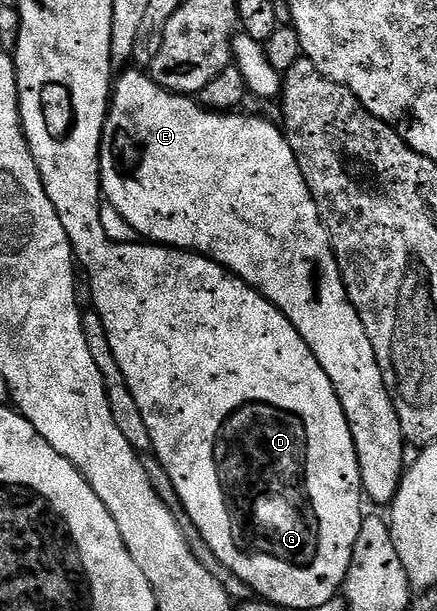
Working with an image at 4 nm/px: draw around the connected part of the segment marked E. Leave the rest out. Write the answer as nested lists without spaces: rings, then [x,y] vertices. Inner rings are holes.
[[[132,70],[125,71],[122,75],[120,72],[111,92],[109,115],[105,119],[105,128],[101,138],[101,189],[104,198],[112,207],[119,209],[119,213],[123,213],[123,217],[127,217],[127,221],[137,230],[138,236],[142,240],[175,247],[182,251],[196,251],[199,255],[214,259],[220,267],[225,267],[232,275],[237,275],[248,287],[255,288],[268,303],[274,303],[283,312],[287,321],[291,321],[291,325],[295,325],[295,329],[299,329],[299,337],[303,337],[303,341],[307,341],[307,345],[311,349],[311,353],[315,353],[319,365],[323,365],[323,373],[327,373],[327,377],[331,377],[331,385],[343,405],[343,413],[347,417],[351,429],[364,498],[368,502],[370,499],[373,503],[392,504],[393,499],[397,496],[397,490],[401,488],[401,476],[407,470],[407,459],[405,463],[407,444],[401,432],[399,417],[395,413],[395,405],[391,401],[389,390],[383,381],[383,373],[379,369],[375,349],[371,349],[367,329],[363,329],[363,321],[349,299],[341,270],[337,264],[337,254],[333,252],[329,234],[323,225],[319,209],[315,205],[311,189],[307,189],[307,181],[299,169],[297,155],[291,149],[284,130],[278,124],[277,128],[275,124],[268,123],[267,120],[260,119],[257,115],[208,111],[206,107],[201,106],[196,98],[177,95],[174,91],[163,89],[153,80],[152,75],[144,70]]]

